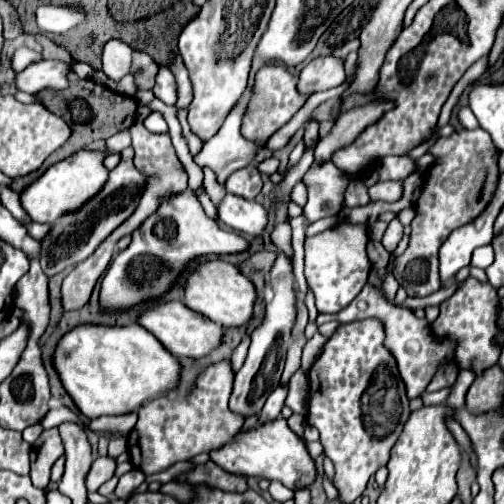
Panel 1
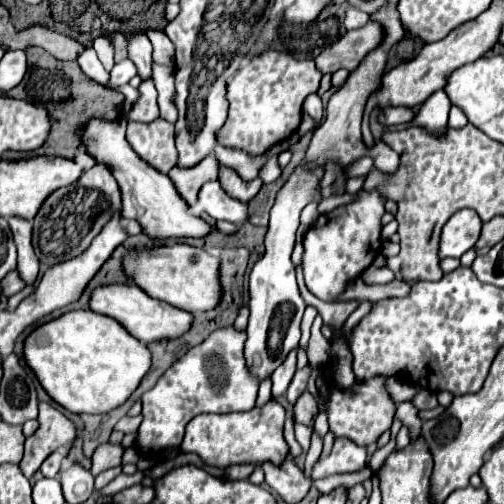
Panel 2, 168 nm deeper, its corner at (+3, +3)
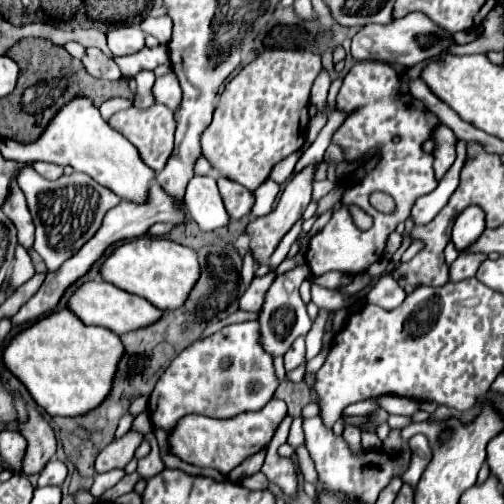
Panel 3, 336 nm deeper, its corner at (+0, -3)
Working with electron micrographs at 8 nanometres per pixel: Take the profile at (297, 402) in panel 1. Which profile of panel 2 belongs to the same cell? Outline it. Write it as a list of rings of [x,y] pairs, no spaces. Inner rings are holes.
[[[308,388],[300,394],[298,402],[294,404],[294,420],[302,424],[314,424],[314,418],[318,414],[318,404],[316,398],[308,392]]]

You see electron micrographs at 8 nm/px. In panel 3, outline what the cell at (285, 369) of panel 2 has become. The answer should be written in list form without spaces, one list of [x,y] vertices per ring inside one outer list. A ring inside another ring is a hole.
[[[299,336],[285,354],[285,370],[293,370],[305,362],[305,336]]]

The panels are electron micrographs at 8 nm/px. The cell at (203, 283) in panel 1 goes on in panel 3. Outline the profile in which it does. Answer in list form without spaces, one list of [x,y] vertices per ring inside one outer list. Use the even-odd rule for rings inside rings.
[[[149,236],[123,242],[105,258],[105,262],[99,268],[99,276],[105,282],[119,286],[129,294],[145,298],[159,310],[175,310],[177,306],[181,306],[181,302],[185,302],[185,294],[189,294],[193,282],[197,282],[197,274],[199,262],[197,254],[191,248],[185,248],[167,238]]]

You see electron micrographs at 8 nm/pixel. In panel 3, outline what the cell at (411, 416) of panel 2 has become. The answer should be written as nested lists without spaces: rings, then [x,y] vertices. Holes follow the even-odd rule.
[[[423,434],[413,436],[413,438],[409,440],[409,446],[411,446],[411,450],[413,450],[413,462],[411,462],[409,470],[403,474],[403,482],[415,488],[433,454],[431,454],[429,442],[427,442],[427,438],[425,438]]]

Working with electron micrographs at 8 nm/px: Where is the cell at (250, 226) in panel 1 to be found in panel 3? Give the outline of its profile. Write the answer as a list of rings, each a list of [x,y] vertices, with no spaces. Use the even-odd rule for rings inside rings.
[[[193,176],[187,184],[185,206],[201,230],[215,230],[229,224],[217,180],[213,176]]]

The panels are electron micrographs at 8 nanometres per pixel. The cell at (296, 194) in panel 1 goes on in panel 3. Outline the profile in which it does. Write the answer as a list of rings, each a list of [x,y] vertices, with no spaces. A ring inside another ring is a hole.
[[[305,264],[297,266],[291,272],[279,274],[265,296],[265,304],[259,314],[261,342],[263,342],[265,350],[269,350],[269,354],[273,354],[273,356],[283,356],[285,350],[289,350],[289,346],[293,344],[293,340],[297,336],[305,336],[311,330],[311,318],[307,314],[305,302],[299,296],[299,286],[307,278],[309,278],[309,268]]]

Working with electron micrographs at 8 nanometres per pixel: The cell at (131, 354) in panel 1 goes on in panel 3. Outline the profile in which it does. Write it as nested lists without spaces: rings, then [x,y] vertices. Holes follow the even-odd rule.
[[[65,308],[39,318],[35,324],[15,334],[3,348],[5,368],[19,378],[37,406],[43,408],[49,416],[77,416],[85,414],[85,410],[93,410],[93,406],[97,406],[97,402],[109,394],[109,386],[117,370],[117,358],[121,358],[121,340],[117,334],[103,326],[87,326]]]

